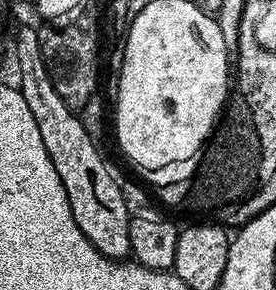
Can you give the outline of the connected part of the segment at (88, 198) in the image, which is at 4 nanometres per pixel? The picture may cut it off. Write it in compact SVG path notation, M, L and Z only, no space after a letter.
M28 26L22 27L16 34L16 66L20 69L19 92L30 112L34 112L34 124L38 124L38 133L42 136L42 144L46 144L54 172L62 176L62 188L66 188L74 220L78 228L82 228L82 236L86 236L86 240L90 240L90 244L94 244L94 248L107 258L127 259L130 254L130 202L125 187L116 183L111 168L104 163L96 147L97 143L86 132L79 113L71 110L62 96L54 92L54 84L48 79L46 64L42 60L40 35Z

